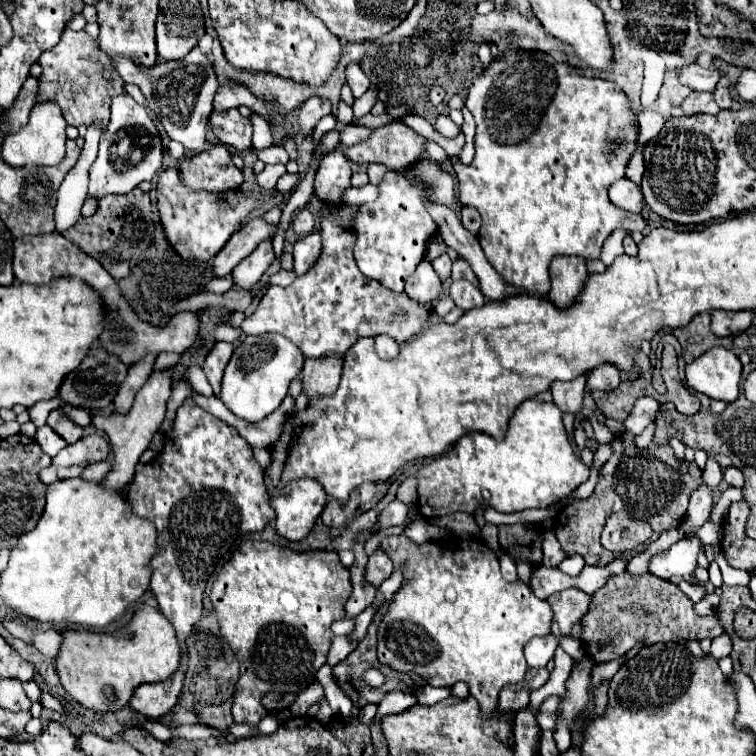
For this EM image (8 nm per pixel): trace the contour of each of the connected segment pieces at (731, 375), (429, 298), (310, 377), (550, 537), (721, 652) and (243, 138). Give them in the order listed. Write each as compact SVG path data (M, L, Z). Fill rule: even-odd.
M711 348L695 362L685 368L687 384L713 398L723 402L733 402L739 396L741 380L741 362L727 348Z
M423 260L405 284L405 294L417 302L433 302L441 292L441 280L429 260Z
M327 356L321 360L307 358L301 374L301 384L307 400L311 396L333 396L341 380L341 368L343 360L339 356Z
M547 528L545 538L543 538L543 566L557 568L565 558L567 558L567 554L561 550L561 544L557 542L553 528Z
M725 632L717 638L713 638L713 644L711 644L711 656L713 658L725 658L725 656L729 656L729 652L731 652L731 640Z
M237 108L213 110L209 116L209 126L215 138L227 146L233 146L237 150L245 150L251 146L251 122L243 118Z

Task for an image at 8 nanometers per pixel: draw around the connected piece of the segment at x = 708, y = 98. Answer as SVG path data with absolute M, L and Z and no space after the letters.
M691 92L683 104L683 114L693 116L693 114L719 114L719 106L713 100L711 92Z

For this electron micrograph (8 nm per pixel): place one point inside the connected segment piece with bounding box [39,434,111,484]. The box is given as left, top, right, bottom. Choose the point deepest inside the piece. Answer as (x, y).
(71, 461)

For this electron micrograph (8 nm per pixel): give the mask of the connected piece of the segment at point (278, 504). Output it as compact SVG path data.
M295 480L283 496L271 500L271 508L277 514L277 530L287 540L301 540L309 534L315 518L325 508L327 494L315 480Z

